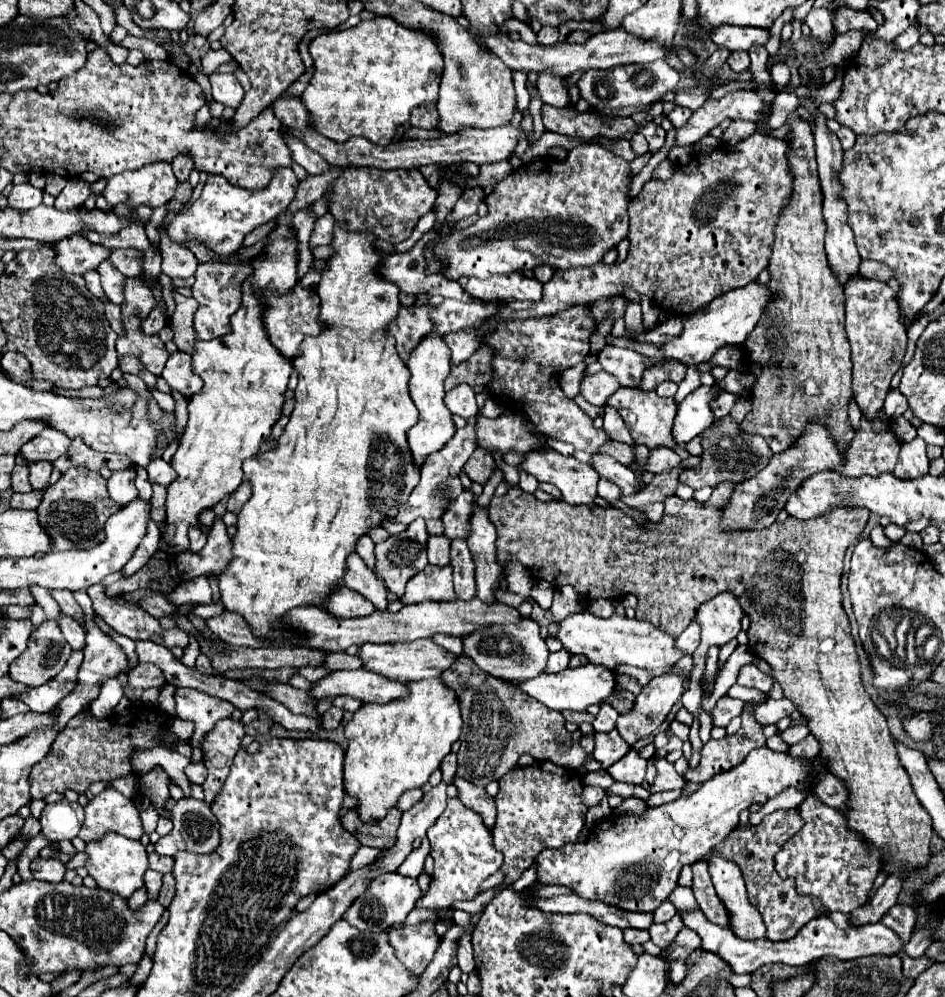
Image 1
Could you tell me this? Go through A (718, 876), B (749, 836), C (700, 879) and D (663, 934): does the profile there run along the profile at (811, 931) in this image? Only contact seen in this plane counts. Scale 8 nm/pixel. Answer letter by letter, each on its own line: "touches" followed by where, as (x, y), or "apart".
A: touches (742, 938)
B: touches (797, 931)
C: touches (710, 920)
D: touches (682, 919)

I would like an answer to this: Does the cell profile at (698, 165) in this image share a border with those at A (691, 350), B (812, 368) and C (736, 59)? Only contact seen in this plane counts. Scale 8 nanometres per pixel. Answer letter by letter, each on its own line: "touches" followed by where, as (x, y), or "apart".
A: touches (718, 296)
B: touches (786, 202)
C: apart

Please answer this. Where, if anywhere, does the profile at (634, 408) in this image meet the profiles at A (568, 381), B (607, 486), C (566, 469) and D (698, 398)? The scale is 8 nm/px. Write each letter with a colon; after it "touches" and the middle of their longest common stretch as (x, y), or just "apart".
A: apart
B: apart
C: apart
D: touches (672, 424)

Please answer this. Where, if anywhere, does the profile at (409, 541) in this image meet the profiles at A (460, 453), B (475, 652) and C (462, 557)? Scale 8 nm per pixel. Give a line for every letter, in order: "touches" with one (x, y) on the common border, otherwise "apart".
A: touches (417, 518)
B: apart
C: apart

